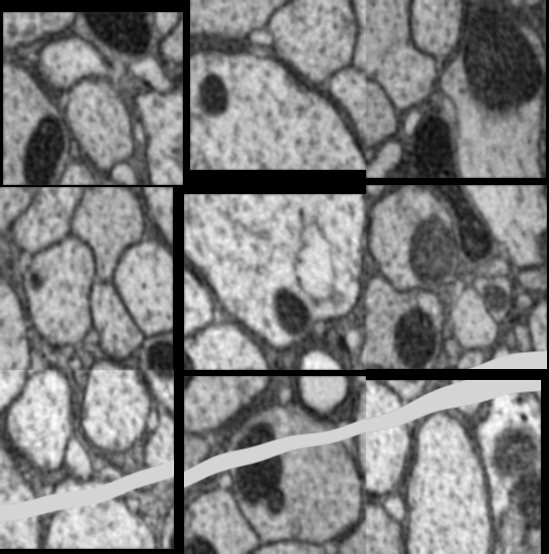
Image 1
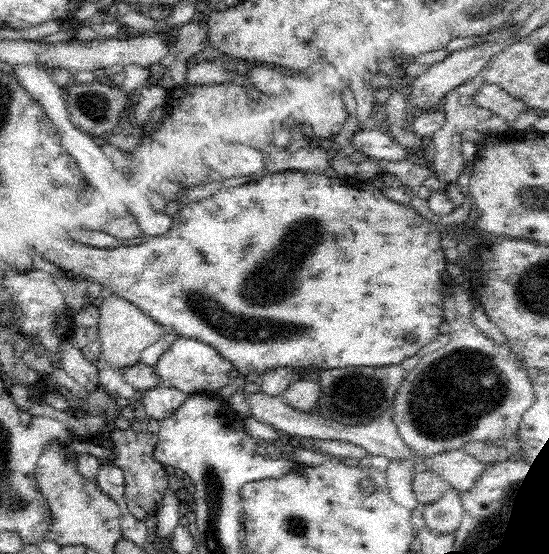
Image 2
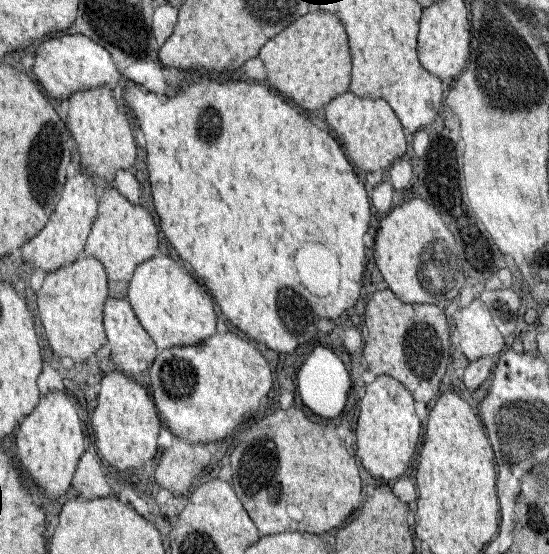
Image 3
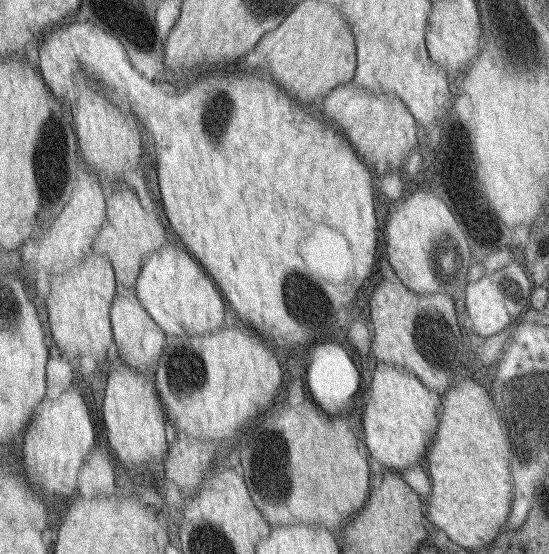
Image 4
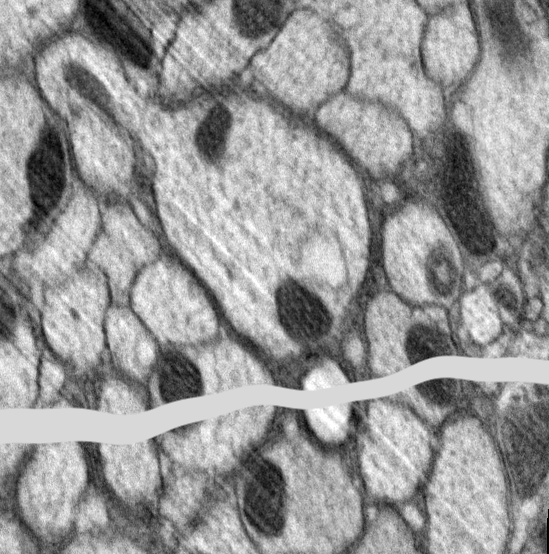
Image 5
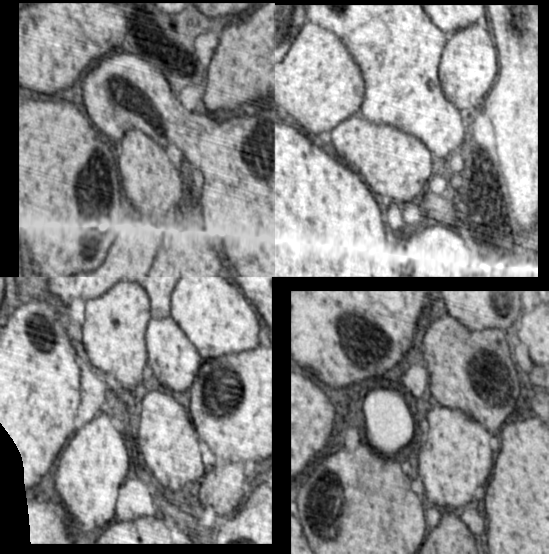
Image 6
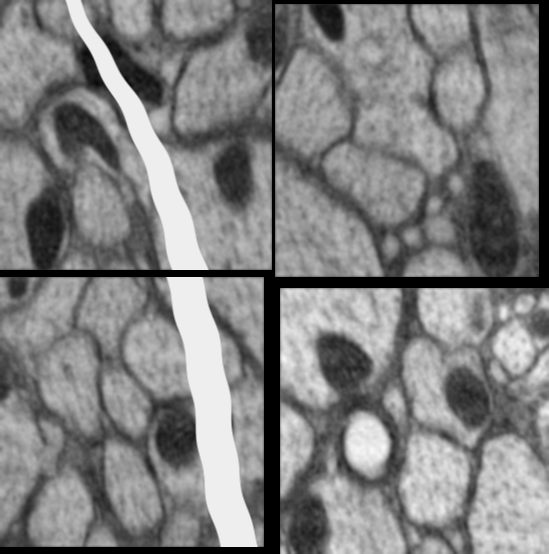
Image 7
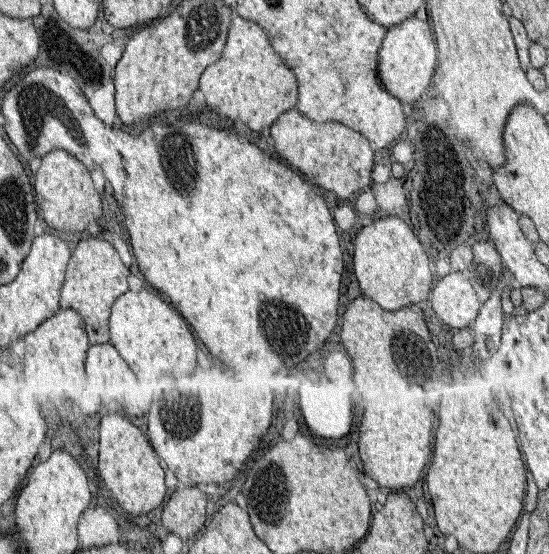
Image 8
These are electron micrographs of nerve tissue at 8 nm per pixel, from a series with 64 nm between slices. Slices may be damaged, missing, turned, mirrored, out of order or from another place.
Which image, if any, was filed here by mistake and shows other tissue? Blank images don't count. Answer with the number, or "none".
2

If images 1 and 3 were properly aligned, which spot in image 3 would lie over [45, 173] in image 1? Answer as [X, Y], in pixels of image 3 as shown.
[46, 175]

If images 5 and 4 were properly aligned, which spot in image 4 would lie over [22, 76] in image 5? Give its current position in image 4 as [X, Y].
[28, 70]

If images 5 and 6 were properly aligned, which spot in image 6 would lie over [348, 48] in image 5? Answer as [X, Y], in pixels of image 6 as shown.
[365, 64]

